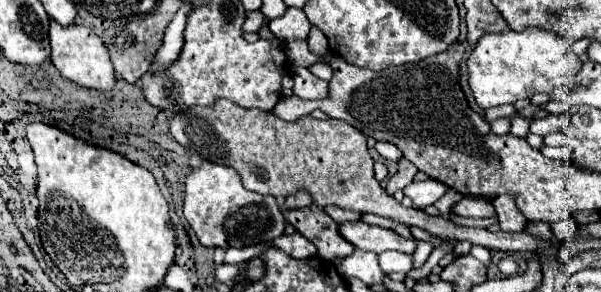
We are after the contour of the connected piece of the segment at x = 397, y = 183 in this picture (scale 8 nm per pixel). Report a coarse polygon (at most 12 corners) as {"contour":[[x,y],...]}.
{"contour":[[405,157],[397,161],[397,173],[389,177],[387,193],[413,181],[417,167]]}

